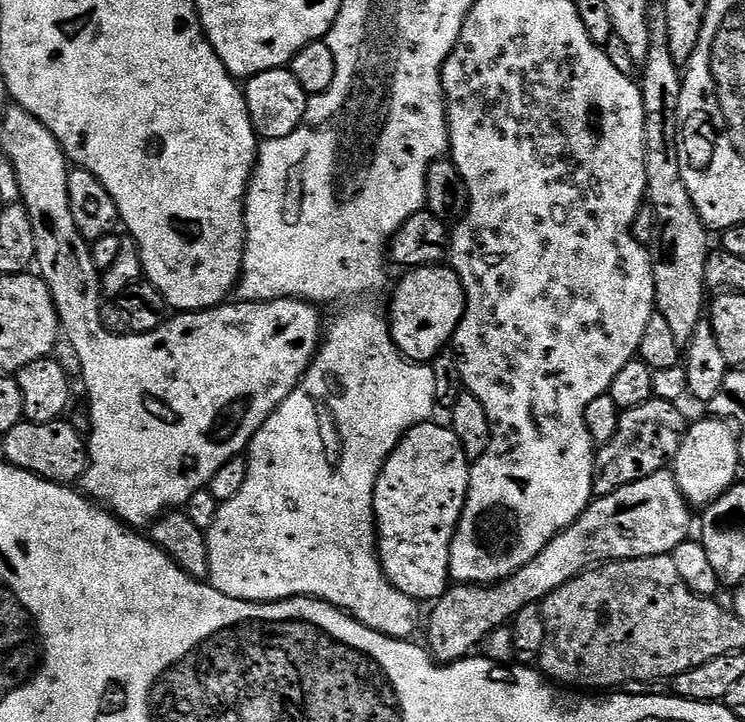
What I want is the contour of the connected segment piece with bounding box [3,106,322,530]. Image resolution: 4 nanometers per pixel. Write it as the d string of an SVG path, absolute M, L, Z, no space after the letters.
M15 106L9 107L8 113L4 116L4 152L3 155L11 161L14 170L17 172L18 186L20 187L20 200L24 208L30 214L30 222L34 226L34 246L36 247L36 263L38 275L46 282L46 286L52 295L52 301L56 307L56 313L60 319L60 330L63 339L68 339L70 347L76 351L76 360L80 363L80 376L84 379L84 388L88 391L88 420L92 423L92 429L86 432L86 447L88 450L88 468L82 477L83 491L95 503L105 507L113 513L118 520L124 521L130 528L144 530L149 527L157 518L169 510L180 510L187 505L190 498L198 490L207 488L210 478L218 474L221 466L226 466L230 458L241 455L247 449L248 443L258 434L258 430L270 418L272 412L286 402L286 398L304 379L308 368L315 360L317 352L320 351L322 343L322 324L320 328L320 312L315 303L306 300L271 300L270 302L225 302L217 308L207 308L201 312L181 312L173 315L158 330L153 332L137 332L126 336L115 336L102 326L102 314L100 305L102 303L102 274L94 266L92 249L89 241L74 226L74 214L70 214L70 190L68 189L68 173L70 161L60 149L60 144L34 118L25 108Z

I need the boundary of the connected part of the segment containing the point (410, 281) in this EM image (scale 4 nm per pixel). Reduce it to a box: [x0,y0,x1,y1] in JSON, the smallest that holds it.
[386,266,464,362]

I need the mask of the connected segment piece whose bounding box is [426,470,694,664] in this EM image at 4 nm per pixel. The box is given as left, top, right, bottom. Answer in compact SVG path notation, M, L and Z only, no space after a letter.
M671 471L655 472L650 478L630 482L621 488L615 488L610 494L596 496L588 508L570 526L563 528L558 535L550 538L542 550L522 570L510 574L510 578L499 580L497 584L456 584L440 595L440 599L431 605L432 613L427 613L428 641L426 647L433 660L441 664L452 664L455 660L465 659L483 645L484 640L496 628L505 627L522 610L522 606L540 604L544 597L554 590L566 586L579 572L597 567L610 560L633 560L666 556L675 550L682 541L689 539L688 527L693 527L693 509L682 494L675 475Z

